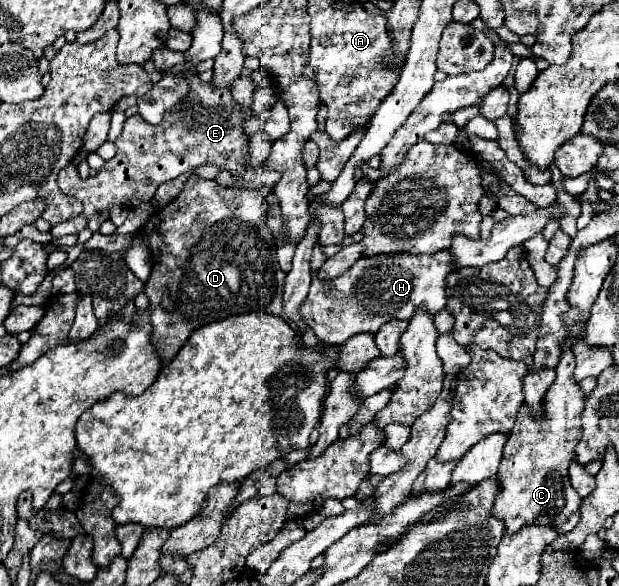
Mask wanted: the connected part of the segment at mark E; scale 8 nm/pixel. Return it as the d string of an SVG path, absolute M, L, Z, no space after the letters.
M196 72L186 74L186 80L190 86L186 98L174 110L168 110L160 124L152 126L140 114L126 120L122 134L116 138L116 156L108 160L96 176L82 180L72 162L58 174L60 190L84 204L88 230L98 232L100 224L108 220L112 206L132 210L142 202L150 202L160 184L180 174L194 172L202 164L216 164L218 170L228 170L236 178L232 188L264 190L266 196L272 192L278 174L266 170L266 166L248 166L250 138L244 132L244 108L234 102L232 92L214 90L214 86L202 82Z

